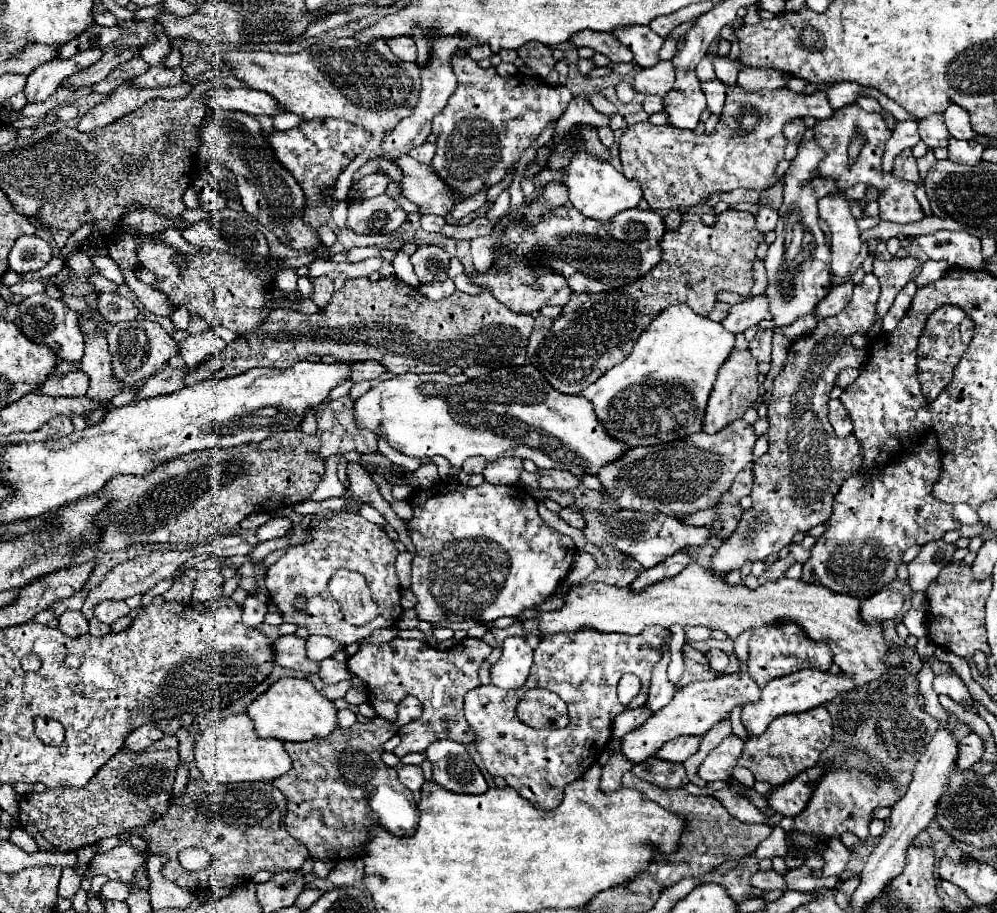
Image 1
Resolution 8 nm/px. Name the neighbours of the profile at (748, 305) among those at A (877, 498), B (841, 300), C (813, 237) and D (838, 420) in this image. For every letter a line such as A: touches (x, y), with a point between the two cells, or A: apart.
A: apart
B: apart
C: touches (769, 305)
D: apart

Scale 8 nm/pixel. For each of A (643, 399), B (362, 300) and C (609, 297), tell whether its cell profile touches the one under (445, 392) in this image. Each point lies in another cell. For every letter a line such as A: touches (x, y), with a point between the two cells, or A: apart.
A: touches (602, 422)
B: touches (419, 373)
C: touches (550, 383)

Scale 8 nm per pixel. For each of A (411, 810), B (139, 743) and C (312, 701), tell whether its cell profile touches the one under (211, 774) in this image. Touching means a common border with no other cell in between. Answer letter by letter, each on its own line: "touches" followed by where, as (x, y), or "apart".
A: touches (291, 763)
B: apart
C: touches (258, 734)

